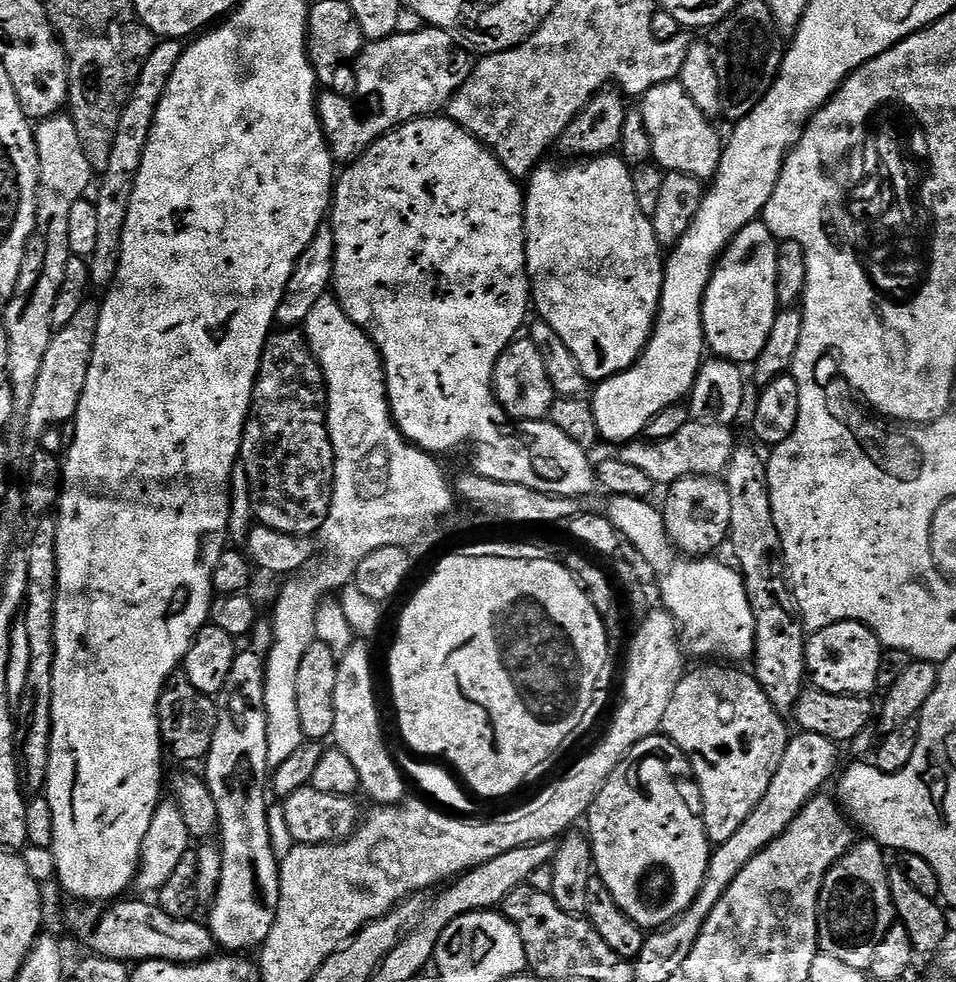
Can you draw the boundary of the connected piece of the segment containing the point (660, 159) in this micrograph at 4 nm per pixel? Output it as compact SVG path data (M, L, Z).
M669 82L654 86L644 93L638 110L642 114L650 138L652 160L665 173L690 174L702 182L711 181L715 177L724 153L722 136L720 140L715 126L712 125L715 123L704 116L698 106L694 106L694 98L690 98L690 94L682 90L680 83Z

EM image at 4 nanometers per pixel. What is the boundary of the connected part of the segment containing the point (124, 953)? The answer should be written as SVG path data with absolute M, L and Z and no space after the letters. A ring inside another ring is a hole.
M144 898L128 899L105 907L108 909L97 920L95 903L69 903L68 924L73 934L89 948L89 953L125 962L165 960L171 964L198 964L217 951L218 945L207 923L200 921L199 924L196 918L175 920L160 908L159 903L147 904Z

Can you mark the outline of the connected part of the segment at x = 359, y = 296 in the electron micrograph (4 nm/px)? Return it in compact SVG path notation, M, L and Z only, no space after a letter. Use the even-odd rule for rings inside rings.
M433 114L423 118L410 120L406 124L399 125L392 129L380 139L369 144L355 160L347 165L348 168L344 173L339 173L338 179L334 184L334 195L330 205L330 227L334 234L334 242L336 243L336 265L334 266L334 274L332 275L332 288L337 300L340 301L342 310L351 320L357 324L359 328L364 329L369 336L372 337L372 343L375 344L378 351L380 351L380 359L384 362L384 384L388 387L388 405L392 407L392 418L396 421L396 427L399 428L400 433L404 435L404 439L410 444L416 445L421 448L423 452L429 454L441 454L440 452L452 452L455 448L460 448L463 444L469 444L472 447L472 464L471 467L480 476L485 476L491 480L498 482L506 482L507 484L517 484L518 486L530 486L539 492L545 492L551 496L570 496L573 498L581 498L587 492L592 492L598 488L598 477L594 471L593 461L588 461L589 453L582 446L578 446L578 442L570 442L570 438L566 438L566 434L562 434L562 430L558 430L558 426L548 423L547 419L530 420L527 421L526 428L528 432L523 432L521 425L512 417L507 416L504 408L496 401L496 394L492 390L492 371L496 368L498 358L502 355L505 348L517 339L520 327L524 324L524 319L527 318L528 312L530 316L530 285L528 283L528 259L524 253L524 192L521 185L512 179L509 172L503 168L499 162L496 161L495 156L469 134L465 128L459 128L453 120L445 118L440 114Z

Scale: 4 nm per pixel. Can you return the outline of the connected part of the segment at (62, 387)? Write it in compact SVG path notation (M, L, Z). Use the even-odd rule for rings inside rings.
M86 302L66 326L53 331L50 346L46 346L46 358L42 358L42 370L38 370L38 386L34 386L34 398L26 413L28 436L39 441L45 431L75 421L78 402L86 386L86 374L90 370L90 358L94 350L94 338L98 330L100 304Z

